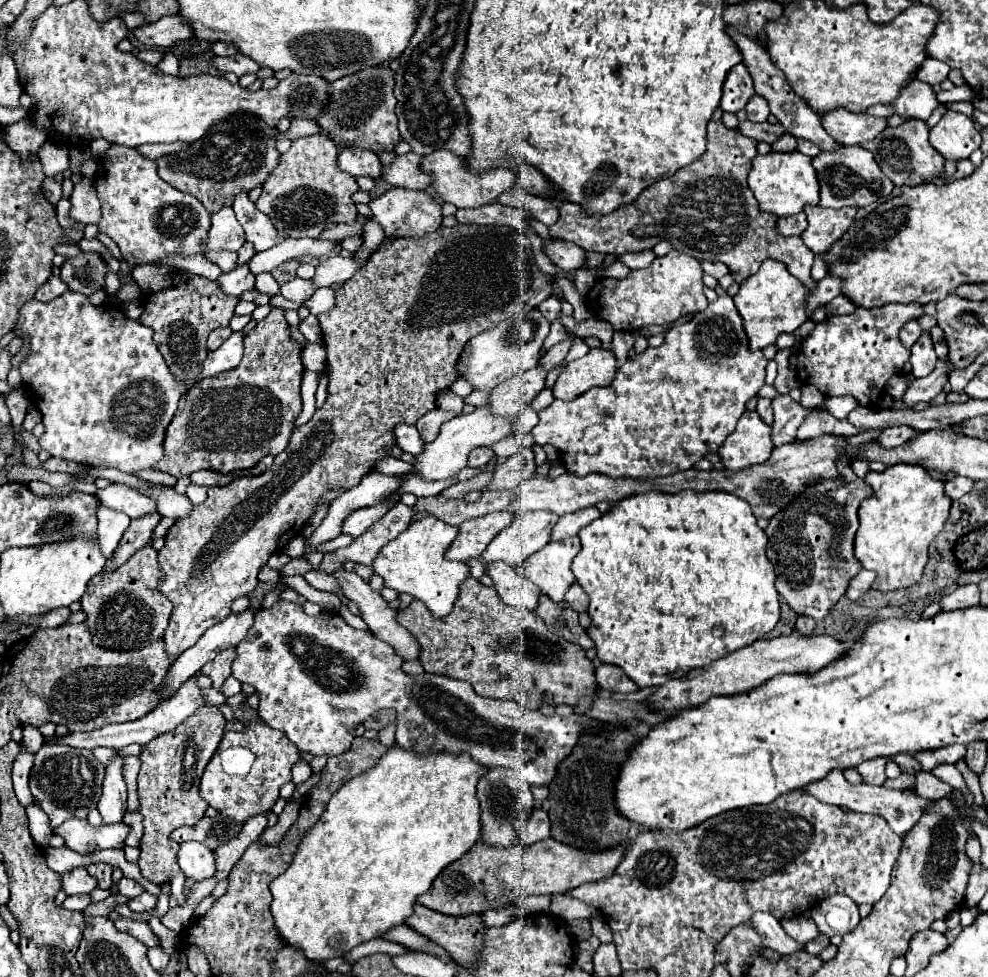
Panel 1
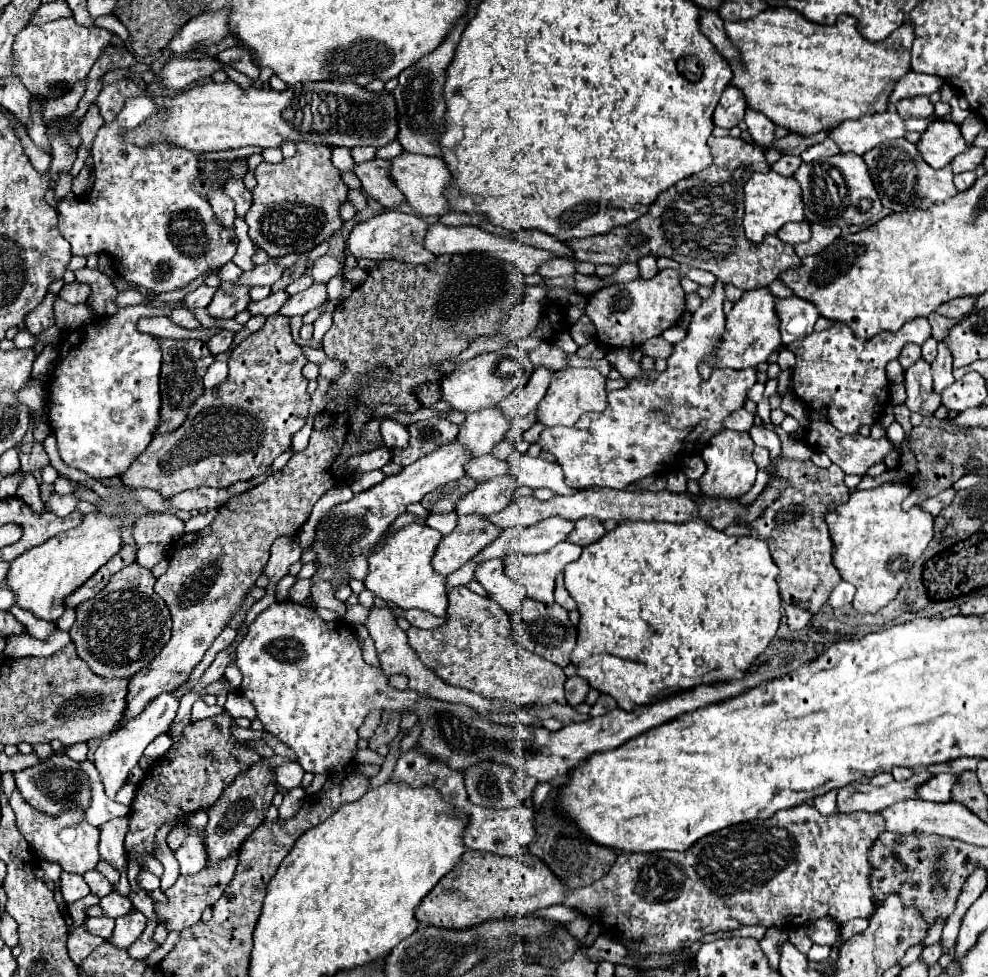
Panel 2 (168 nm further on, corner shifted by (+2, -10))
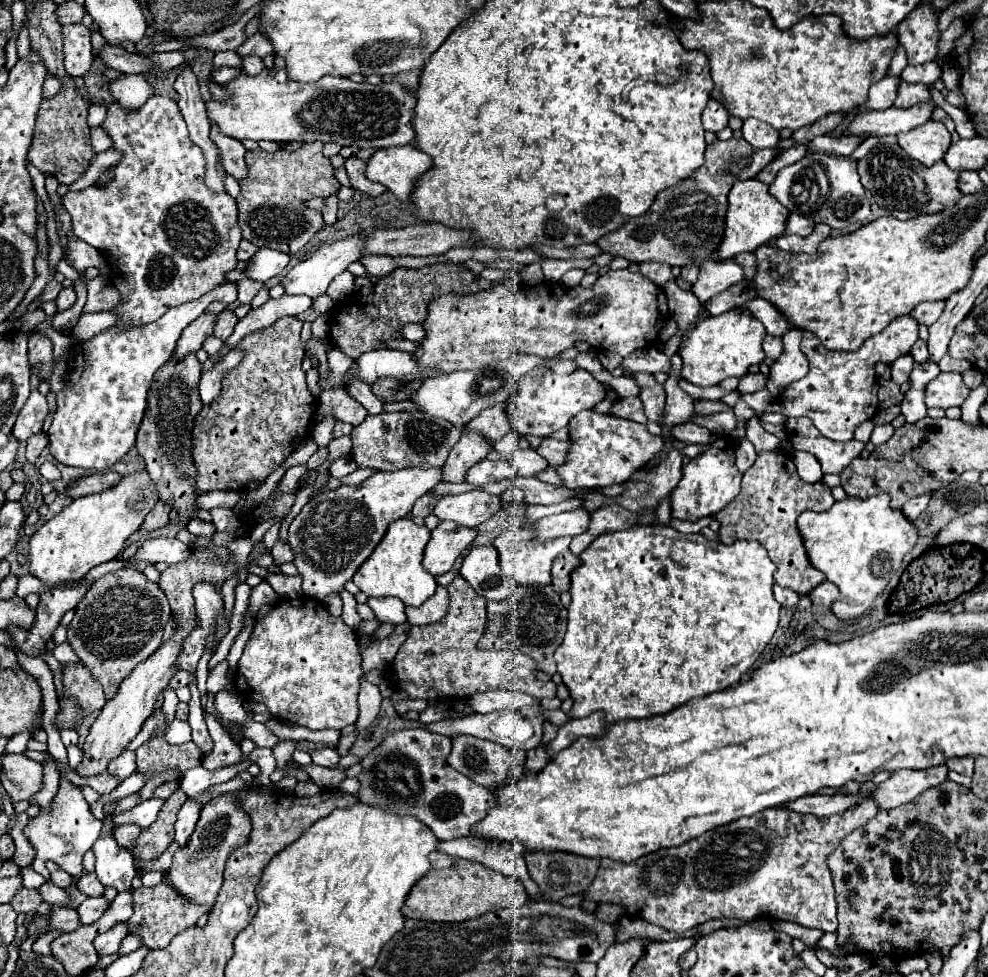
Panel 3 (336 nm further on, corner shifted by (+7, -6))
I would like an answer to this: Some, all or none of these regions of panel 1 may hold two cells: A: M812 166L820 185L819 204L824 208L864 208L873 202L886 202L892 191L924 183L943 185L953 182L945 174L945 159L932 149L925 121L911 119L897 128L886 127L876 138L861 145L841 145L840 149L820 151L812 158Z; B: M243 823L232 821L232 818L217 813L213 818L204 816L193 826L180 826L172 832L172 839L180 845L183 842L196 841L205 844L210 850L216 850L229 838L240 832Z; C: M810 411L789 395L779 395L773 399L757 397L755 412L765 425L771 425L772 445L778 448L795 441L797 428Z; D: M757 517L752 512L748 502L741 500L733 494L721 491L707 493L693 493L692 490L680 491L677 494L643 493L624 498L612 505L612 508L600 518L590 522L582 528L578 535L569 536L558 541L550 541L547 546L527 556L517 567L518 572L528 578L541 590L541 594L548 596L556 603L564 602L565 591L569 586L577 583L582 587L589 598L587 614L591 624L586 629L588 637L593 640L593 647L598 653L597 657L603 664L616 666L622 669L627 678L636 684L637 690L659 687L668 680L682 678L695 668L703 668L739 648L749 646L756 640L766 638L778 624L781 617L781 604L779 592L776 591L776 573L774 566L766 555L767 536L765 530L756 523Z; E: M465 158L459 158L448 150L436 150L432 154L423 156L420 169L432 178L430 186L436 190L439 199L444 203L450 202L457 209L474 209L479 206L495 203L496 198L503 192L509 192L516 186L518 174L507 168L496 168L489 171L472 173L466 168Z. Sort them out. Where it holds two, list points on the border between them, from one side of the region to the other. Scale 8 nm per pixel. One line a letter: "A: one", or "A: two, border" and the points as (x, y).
A: two, border (860, 145), (872, 154), (875, 164), (896, 187)
B: one
C: two, border (771, 399), (772, 412), (772, 424)
D: two, border (578, 535), (580, 549), (573, 557), (570, 565), (576, 582)
E: one

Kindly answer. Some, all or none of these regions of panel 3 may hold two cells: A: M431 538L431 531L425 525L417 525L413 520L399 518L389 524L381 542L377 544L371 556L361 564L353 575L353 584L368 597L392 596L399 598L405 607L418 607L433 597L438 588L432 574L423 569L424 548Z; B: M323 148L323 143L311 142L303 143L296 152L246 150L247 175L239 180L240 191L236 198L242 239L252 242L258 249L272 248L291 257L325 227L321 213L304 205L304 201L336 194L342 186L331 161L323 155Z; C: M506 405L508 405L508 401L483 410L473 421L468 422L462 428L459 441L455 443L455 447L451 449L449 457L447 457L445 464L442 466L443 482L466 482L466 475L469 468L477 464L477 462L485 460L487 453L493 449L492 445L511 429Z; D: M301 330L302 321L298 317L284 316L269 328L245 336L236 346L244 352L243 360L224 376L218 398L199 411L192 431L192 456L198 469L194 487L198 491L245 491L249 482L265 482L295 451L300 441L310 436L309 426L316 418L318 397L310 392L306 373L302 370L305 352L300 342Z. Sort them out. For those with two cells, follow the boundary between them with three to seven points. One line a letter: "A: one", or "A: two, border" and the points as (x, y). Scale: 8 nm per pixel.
A: one
B: one
C: two, border (463, 428), (480, 434), (491, 445)
D: one

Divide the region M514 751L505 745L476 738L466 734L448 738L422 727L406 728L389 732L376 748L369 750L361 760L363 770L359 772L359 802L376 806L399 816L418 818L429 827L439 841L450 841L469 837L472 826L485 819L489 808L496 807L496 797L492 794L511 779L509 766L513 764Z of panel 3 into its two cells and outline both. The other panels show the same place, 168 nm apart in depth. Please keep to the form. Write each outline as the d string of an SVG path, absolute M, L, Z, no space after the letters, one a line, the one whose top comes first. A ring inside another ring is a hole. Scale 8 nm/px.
M423 726L389 732L379 746L362 756L363 760L360 763L363 770L356 777L361 787L356 794L357 799L368 806L382 808L385 812L418 818L439 841L469 837L472 826L485 819L489 808L496 807L496 797L491 790L473 783L473 780L449 767L446 758L451 752L451 746L452 738L433 733Z
M461 734L452 739L446 762L473 783L492 791L511 779L508 772L513 753L505 745Z

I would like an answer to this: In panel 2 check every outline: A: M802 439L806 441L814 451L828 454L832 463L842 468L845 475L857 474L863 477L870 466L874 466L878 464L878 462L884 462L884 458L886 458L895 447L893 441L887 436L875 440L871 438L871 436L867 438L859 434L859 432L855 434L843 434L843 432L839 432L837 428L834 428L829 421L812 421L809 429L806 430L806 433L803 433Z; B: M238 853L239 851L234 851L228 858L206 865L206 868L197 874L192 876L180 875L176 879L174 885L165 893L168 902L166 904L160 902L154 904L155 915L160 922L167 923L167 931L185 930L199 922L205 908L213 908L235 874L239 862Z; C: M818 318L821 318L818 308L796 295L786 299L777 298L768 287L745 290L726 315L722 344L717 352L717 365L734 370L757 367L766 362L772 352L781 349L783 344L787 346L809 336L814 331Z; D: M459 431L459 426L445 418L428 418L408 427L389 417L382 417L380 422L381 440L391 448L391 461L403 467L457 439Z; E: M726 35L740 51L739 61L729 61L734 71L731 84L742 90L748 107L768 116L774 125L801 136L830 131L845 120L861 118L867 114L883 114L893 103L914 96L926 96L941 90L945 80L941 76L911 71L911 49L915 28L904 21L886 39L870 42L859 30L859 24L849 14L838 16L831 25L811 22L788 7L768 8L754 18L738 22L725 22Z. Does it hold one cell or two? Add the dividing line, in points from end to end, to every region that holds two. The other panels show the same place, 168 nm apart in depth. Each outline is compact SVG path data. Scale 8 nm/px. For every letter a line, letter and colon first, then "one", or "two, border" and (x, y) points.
A: one
B: one
C: two, border (777, 298), (774, 310), (777, 313), (778, 331), (783, 343)
D: two, border (408, 427), (409, 436), (406, 447), (391, 450)
E: two, border (910, 71), (893, 85), (888, 100), (890, 104)

